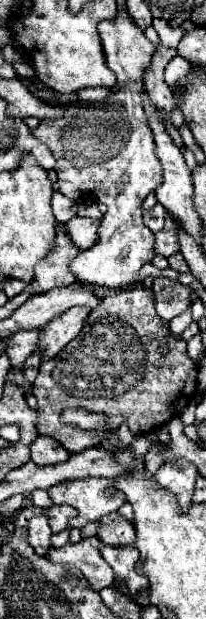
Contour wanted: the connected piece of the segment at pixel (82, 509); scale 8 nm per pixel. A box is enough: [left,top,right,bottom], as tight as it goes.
[47,477,125,529]

